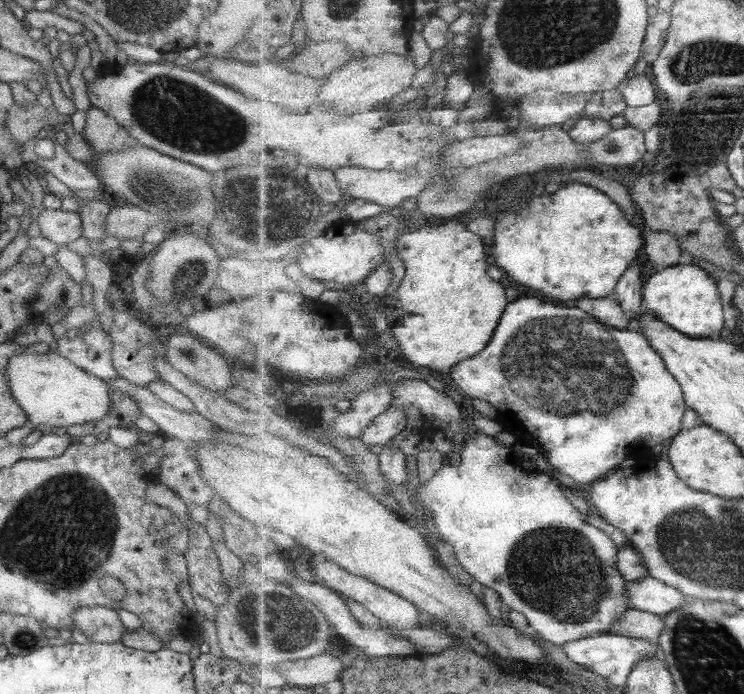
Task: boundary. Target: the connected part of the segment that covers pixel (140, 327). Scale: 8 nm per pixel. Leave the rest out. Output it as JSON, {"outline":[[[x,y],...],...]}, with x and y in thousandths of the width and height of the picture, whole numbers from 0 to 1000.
{"outline":[[[171,447],[153,451],[153,468],[144,481],[152,494],[151,524],[159,542],[192,558],[215,545],[215,537],[210,535],[207,524],[210,516],[220,516],[220,522],[226,522],[220,480],[211,481],[210,474],[204,476],[202,470],[190,464],[180,452],[172,451]]]}

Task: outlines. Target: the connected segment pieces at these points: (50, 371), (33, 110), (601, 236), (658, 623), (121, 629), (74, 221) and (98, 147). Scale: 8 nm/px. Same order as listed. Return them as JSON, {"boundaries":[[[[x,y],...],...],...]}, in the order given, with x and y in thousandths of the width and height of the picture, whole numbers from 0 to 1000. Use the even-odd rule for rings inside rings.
{"boundaries":[[[[78,509],[24,510],[8,524],[16,572],[38,598],[47,617],[81,617],[137,605],[151,591],[151,561],[138,545],[118,539]]],[[[20,148],[9,161],[9,167],[9,190],[26,212],[47,199],[56,186],[63,183],[78,186],[93,173],[89,164],[79,164],[73,151],[55,153],[54,150],[31,156]]],[[[766,264],[745,280],[714,285],[707,300],[676,305],[668,323],[665,352],[657,363],[663,379],[696,406],[750,432],[827,428],[836,398],[866,360],[866,330],[853,324],[819,280],[785,264]]],[[[848,878],[836,895],[828,896],[820,908],[823,915],[836,915],[884,925],[895,908],[895,893],[884,885]]],[[[134,873],[105,876],[95,885],[95,893],[97,906],[105,905],[130,927],[163,925],[171,908],[156,879]]],[[[58,301],[48,317],[55,333],[55,340],[65,343],[79,353],[89,353],[110,341],[110,313],[105,305],[86,305],[86,303]]],[[[121,154],[116,164],[116,180],[109,195],[128,220],[161,219],[161,216],[187,209],[180,199],[175,197],[173,189],[161,182],[140,159]]]]}

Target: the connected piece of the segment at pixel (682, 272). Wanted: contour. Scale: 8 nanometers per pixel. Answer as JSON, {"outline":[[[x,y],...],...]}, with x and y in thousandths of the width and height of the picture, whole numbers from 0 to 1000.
{"outline":[[[919,376],[914,382],[886,389],[867,411],[867,435],[895,467],[925,484],[954,487],[960,480],[973,476],[973,432],[964,403],[938,382]]]}

